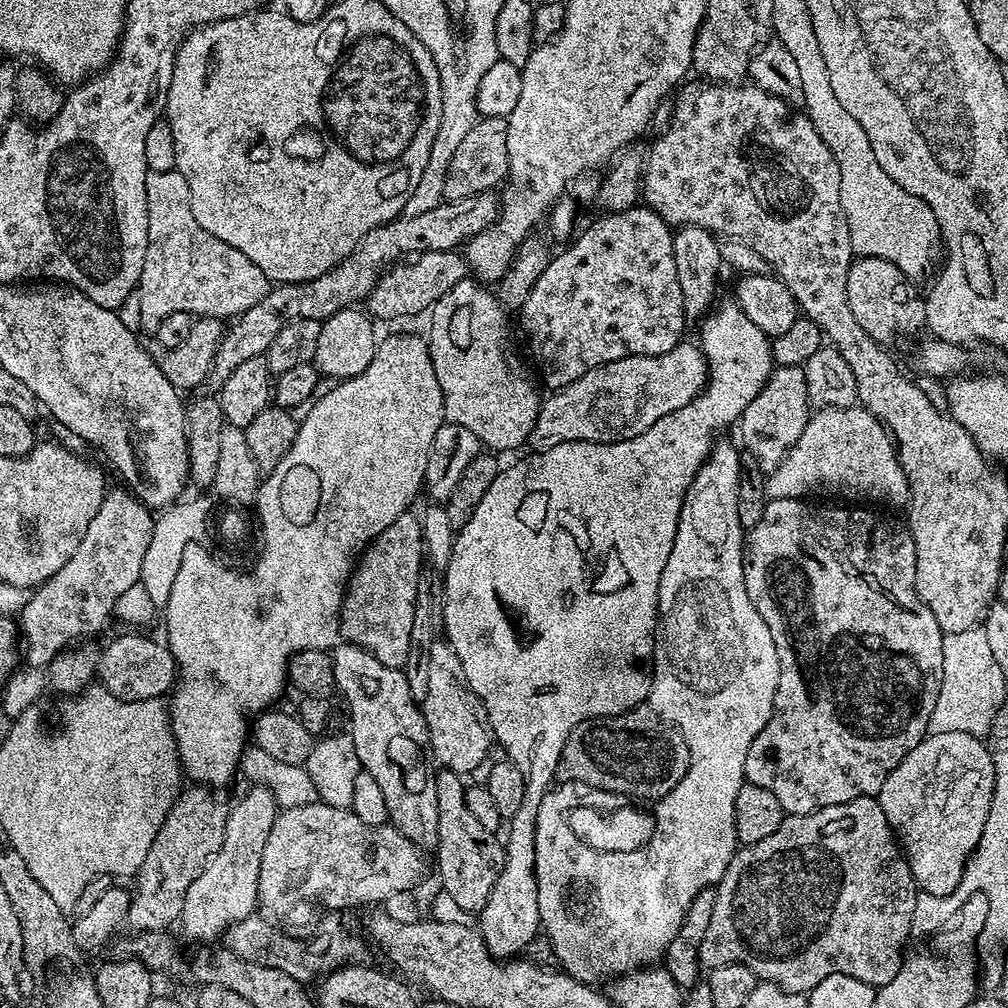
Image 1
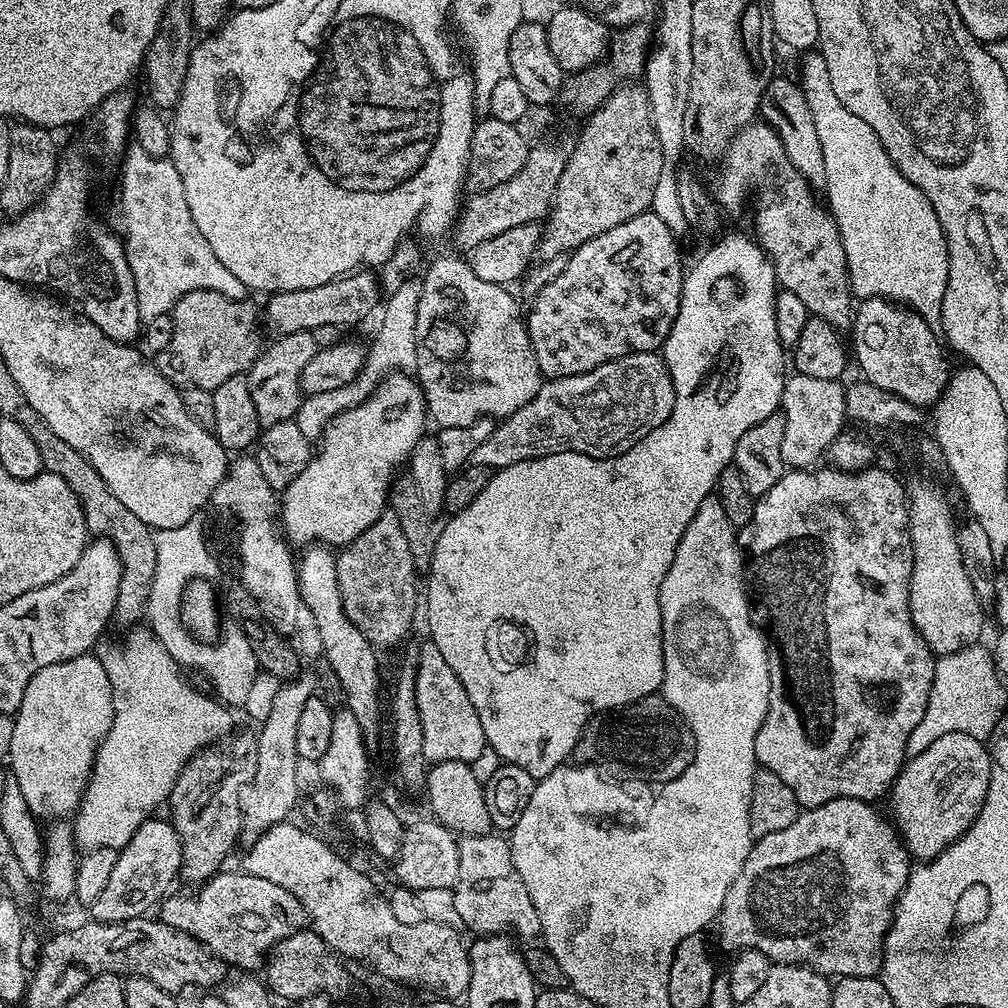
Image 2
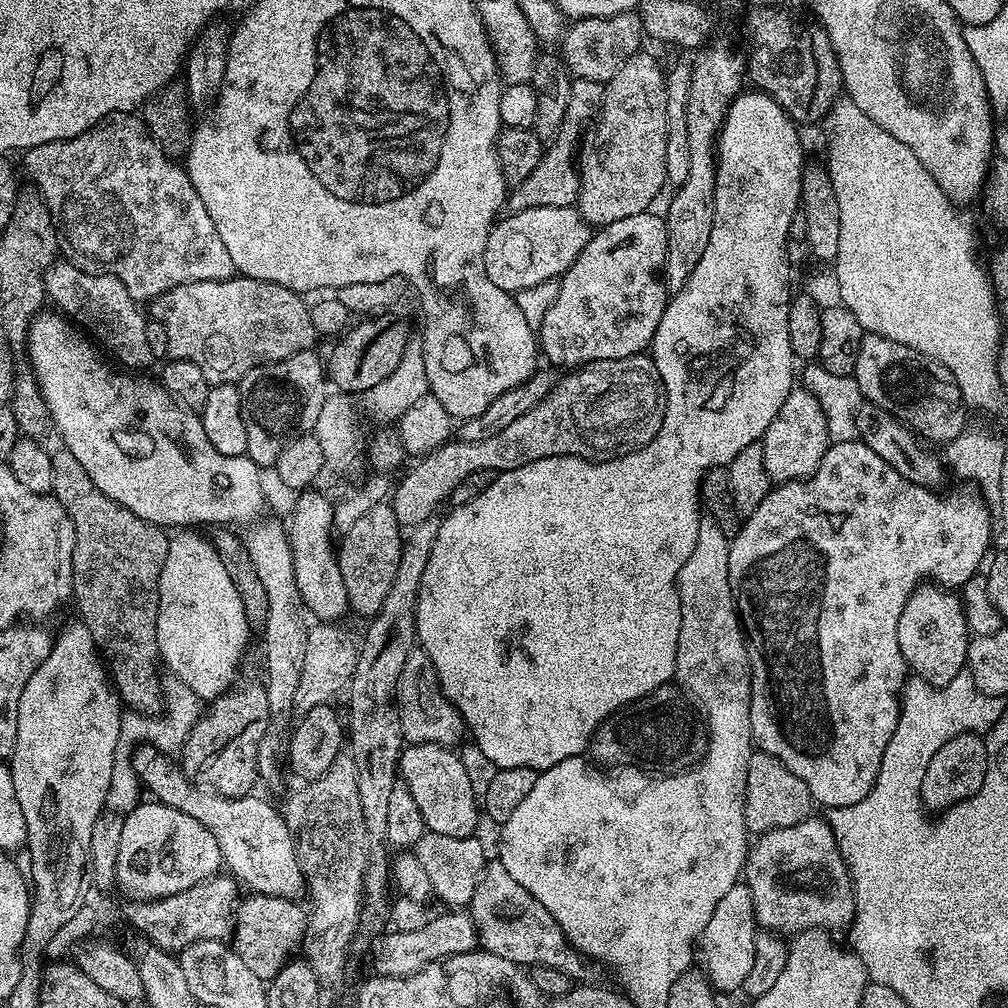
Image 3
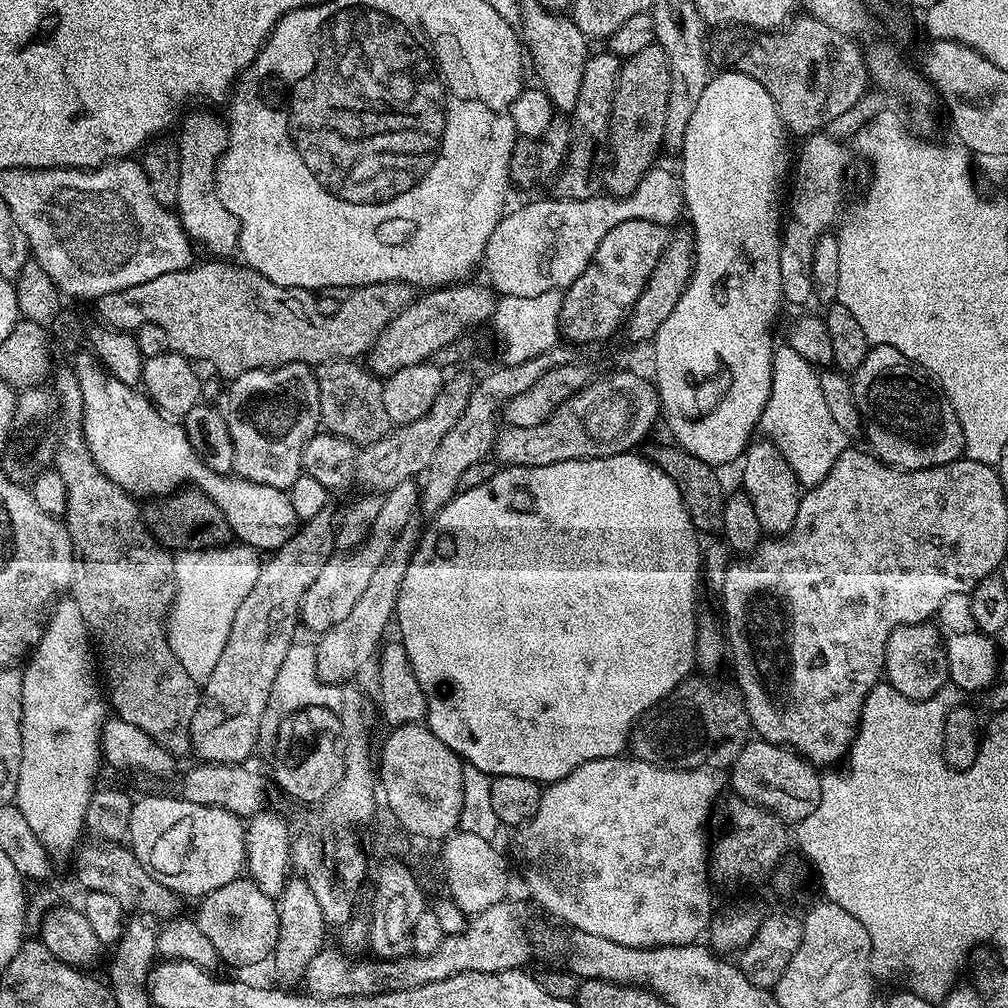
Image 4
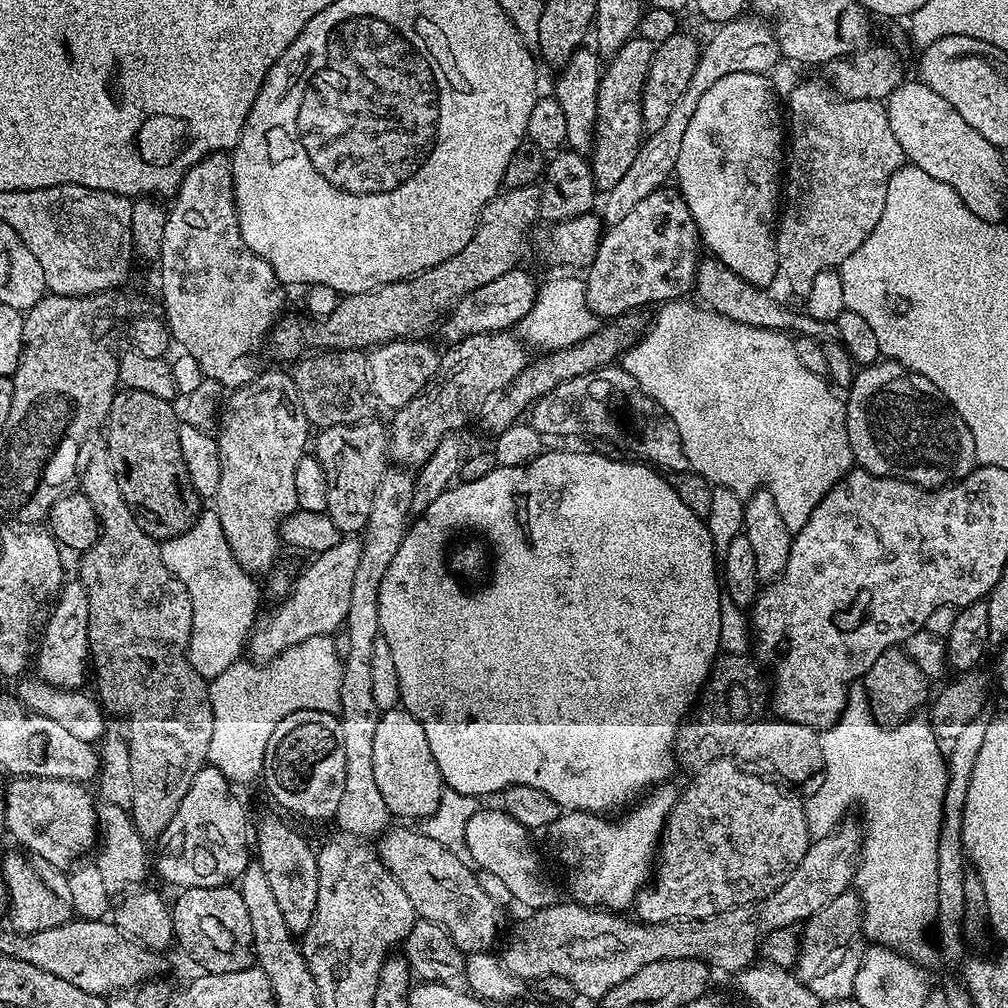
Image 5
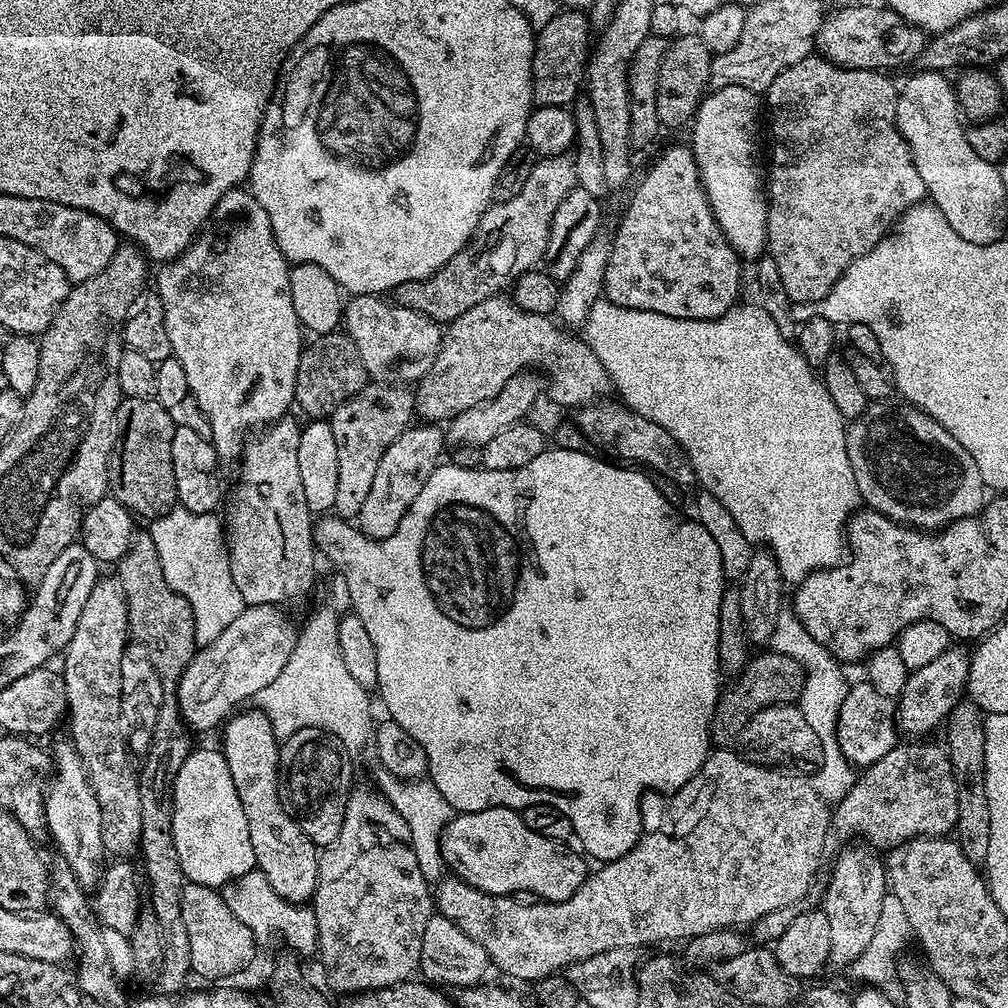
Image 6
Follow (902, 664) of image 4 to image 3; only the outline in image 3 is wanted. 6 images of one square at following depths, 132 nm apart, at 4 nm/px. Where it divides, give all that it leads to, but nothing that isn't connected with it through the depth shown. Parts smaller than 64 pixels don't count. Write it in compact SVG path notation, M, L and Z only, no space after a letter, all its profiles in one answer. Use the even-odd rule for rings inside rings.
M924 582L911 592L902 610L902 618L898 618L898 646L909 669L919 679L936 688L953 680L958 673L965 671L969 643L968 614L955 591Z

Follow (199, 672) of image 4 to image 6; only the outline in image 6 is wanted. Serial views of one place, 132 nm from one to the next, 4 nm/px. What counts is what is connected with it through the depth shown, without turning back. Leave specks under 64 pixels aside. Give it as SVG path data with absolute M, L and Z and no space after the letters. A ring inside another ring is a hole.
M177 506L150 524L154 550L158 550L158 562L162 564L162 578L186 598L194 614L196 643L200 646L214 642L246 606L230 578L226 528L218 517L216 512L194 514Z

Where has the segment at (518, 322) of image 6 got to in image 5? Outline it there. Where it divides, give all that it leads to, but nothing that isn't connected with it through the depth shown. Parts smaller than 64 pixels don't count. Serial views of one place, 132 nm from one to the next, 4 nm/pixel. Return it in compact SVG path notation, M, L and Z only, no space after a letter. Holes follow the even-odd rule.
M487 332L471 336L465 340L459 340L457 344L451 345L441 355L440 368L436 376L425 388L420 391L413 400L406 402L406 406L395 409L391 413L392 428L387 429L388 434L388 455L391 463L396 466L403 466L408 470L418 470L434 454L438 442L442 438L459 433L468 423L473 423L474 417L483 408L484 403L493 394L499 394L518 378L518 374L530 363L530 356L527 356L525 345L515 335L508 332Z

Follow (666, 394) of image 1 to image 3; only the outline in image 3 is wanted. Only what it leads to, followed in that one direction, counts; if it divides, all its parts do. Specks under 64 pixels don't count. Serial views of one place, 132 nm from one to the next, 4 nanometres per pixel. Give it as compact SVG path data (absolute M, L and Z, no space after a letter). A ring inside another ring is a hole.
M651 355L599 360L564 375L542 402L526 410L522 418L514 418L498 434L478 442L452 438L441 448L419 457L390 496L398 522L408 530L415 527L437 511L436 504L451 497L462 478L478 470L509 472L547 456L612 460L646 446L658 434L664 417L664 387Z

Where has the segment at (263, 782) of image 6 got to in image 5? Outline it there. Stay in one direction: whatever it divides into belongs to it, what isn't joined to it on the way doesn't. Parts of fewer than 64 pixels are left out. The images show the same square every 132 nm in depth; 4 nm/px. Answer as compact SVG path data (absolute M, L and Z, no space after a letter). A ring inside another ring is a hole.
M276 816L266 817L257 828L255 825L254 848L260 851L258 862L262 870L266 870L270 891L286 918L286 926L290 926L294 934L307 932L318 906L317 849L308 845L307 838L298 829Z

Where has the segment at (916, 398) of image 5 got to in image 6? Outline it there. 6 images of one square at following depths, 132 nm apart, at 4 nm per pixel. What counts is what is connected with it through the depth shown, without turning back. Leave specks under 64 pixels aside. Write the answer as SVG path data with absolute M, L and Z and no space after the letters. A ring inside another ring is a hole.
M907 402L892 403L869 403L859 418L847 425L846 454L850 454L859 499L863 503L865 500L871 511L921 530L939 530L955 520L975 516L986 503L986 489L978 466L974 466L974 458L970 458L958 438L930 418L930 414Z

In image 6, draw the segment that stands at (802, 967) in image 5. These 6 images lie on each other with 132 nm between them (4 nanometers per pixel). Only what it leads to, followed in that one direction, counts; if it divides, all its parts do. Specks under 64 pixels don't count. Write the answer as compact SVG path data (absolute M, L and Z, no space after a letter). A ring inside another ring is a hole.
M856 842L836 860L836 869L828 880L822 907L830 918L830 952L828 959L834 965L849 966L866 949L882 909L886 891L886 864L881 853L867 842Z

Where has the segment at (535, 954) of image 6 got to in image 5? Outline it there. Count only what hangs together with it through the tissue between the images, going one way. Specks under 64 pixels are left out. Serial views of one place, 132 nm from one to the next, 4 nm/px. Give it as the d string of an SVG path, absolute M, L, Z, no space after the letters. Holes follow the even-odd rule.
M728 758L710 762L710 766L699 769L693 776L696 777L685 786L684 792L682 788L677 795L676 804L668 815L668 821L664 824L664 835L660 838L658 849L658 863L654 868L654 882L645 884L636 895L634 913L636 912L635 919L637 921L646 924L661 924L667 920L709 920L711 916L721 916L723 912L731 908L737 908L743 904L756 904L770 894L774 894L778 890L778 886L782 886L782 882L786 882L786 878L790 878L790 874L798 866L798 862L802 862L802 854L806 854L808 849L810 837L806 826L804 805L799 795L785 790L779 783L773 782L771 779L746 774ZM412 826L400 827L404 828L389 827L379 837L378 851L380 861L388 867L402 890L410 894L417 917L446 929L465 954L489 951L500 932L502 908L486 894L480 885L479 875L469 867L463 855L452 853L442 846L435 835L415 832Z

